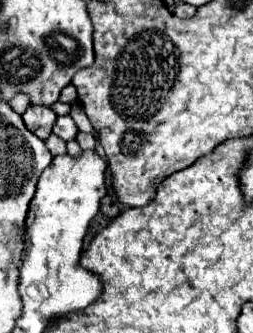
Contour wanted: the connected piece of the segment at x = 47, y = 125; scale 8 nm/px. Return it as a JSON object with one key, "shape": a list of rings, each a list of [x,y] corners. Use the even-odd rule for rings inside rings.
{"shape":[[[29,106],[27,114],[23,114],[23,122],[27,124],[27,128],[41,140],[47,140],[47,136],[53,132],[55,120],[57,120],[57,114],[45,106]],[[25,116],[27,116],[27,122],[25,122]]]}

